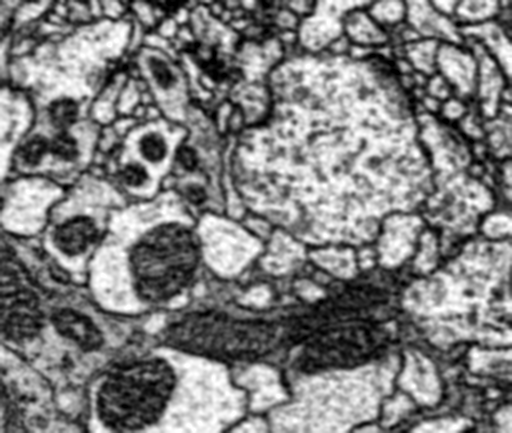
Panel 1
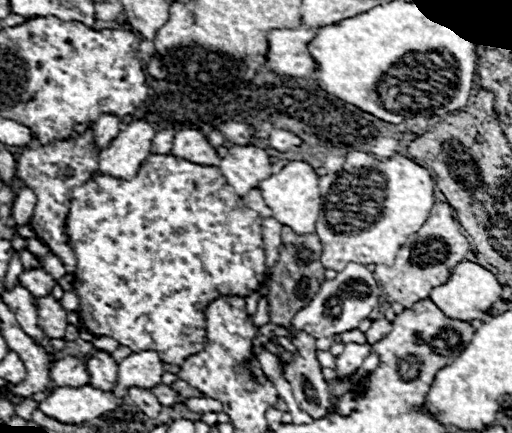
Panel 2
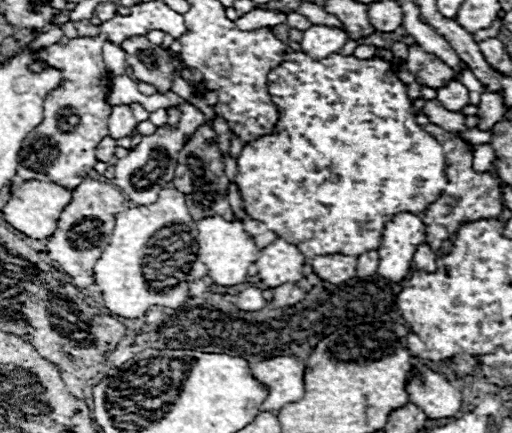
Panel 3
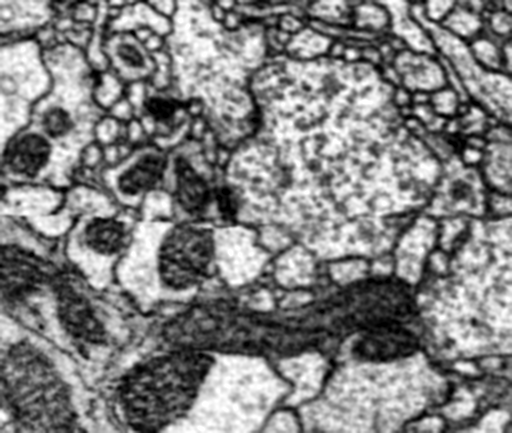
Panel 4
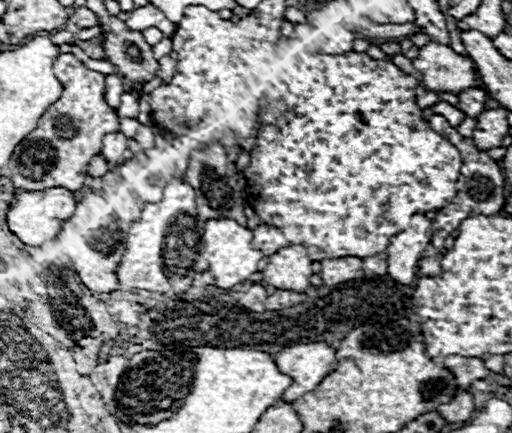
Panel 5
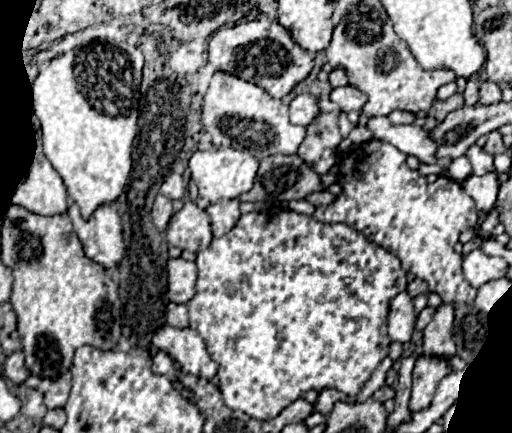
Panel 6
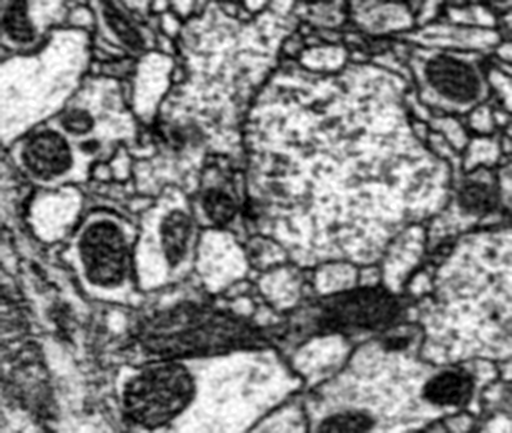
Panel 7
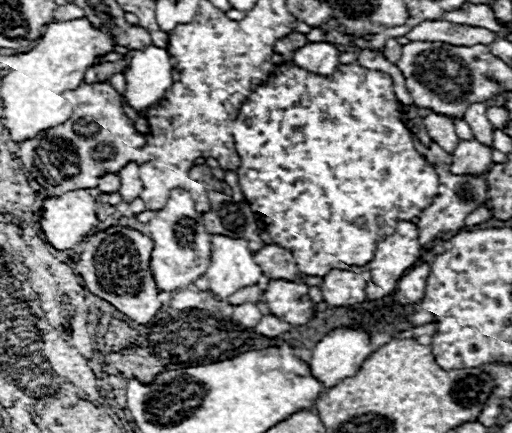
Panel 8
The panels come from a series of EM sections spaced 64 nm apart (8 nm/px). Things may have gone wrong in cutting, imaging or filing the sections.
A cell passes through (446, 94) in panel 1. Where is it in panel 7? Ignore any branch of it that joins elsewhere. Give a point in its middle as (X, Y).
(481, 121)

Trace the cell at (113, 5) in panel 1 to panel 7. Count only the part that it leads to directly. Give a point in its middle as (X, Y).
(83, 17)

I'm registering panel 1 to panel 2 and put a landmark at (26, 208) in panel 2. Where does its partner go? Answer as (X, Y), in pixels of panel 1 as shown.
(478, 157)

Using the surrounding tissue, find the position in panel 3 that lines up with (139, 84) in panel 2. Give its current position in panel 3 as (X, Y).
(407, 309)

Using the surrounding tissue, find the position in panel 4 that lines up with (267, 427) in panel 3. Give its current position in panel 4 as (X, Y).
(281, 426)

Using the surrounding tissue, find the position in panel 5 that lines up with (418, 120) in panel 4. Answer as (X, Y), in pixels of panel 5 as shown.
(439, 114)

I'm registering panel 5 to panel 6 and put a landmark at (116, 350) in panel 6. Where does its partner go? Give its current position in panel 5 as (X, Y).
(424, 319)

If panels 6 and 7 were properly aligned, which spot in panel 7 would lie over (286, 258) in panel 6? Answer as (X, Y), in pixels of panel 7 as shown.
(290, 178)

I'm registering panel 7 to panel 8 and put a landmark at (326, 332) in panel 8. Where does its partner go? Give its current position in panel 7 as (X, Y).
(317, 327)

